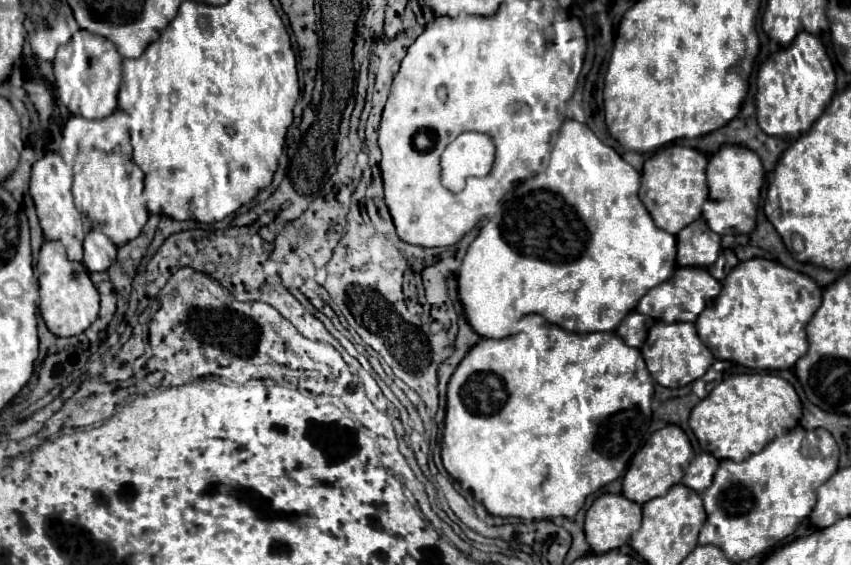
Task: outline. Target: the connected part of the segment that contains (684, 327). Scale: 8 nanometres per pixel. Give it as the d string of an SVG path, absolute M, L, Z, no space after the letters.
M663 321L655 323L649 329L649 337L647 337L645 345L641 347L641 355L647 363L647 369L653 375L653 379L659 385L671 387L671 389L689 385L691 381L703 377L703 373L715 361L713 353L697 337L693 323L663 323Z

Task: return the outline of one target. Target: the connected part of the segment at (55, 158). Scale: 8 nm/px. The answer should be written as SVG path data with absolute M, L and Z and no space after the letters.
M45 153L45 157L39 159L33 165L29 191L31 191L31 197L35 201L39 223L43 227L45 239L61 241L67 247L69 259L81 261L83 259L83 247L81 245L83 245L85 229L83 229L83 219L81 219L79 211L73 205L71 181L73 181L73 169L61 159L61 155L59 153Z

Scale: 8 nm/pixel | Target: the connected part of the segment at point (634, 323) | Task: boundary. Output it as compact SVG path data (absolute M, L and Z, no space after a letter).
M631 311L617 327L617 335L623 337L623 341L631 347L641 347L645 337L647 337L647 327L645 327L645 317L637 311Z

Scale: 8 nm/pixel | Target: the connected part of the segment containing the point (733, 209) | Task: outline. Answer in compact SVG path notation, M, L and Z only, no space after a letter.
M723 145L707 165L707 187L709 199L703 205L703 219L715 233L725 233L733 229L735 233L751 233L755 229L757 203L763 185L763 165L757 153L743 149L739 145Z

